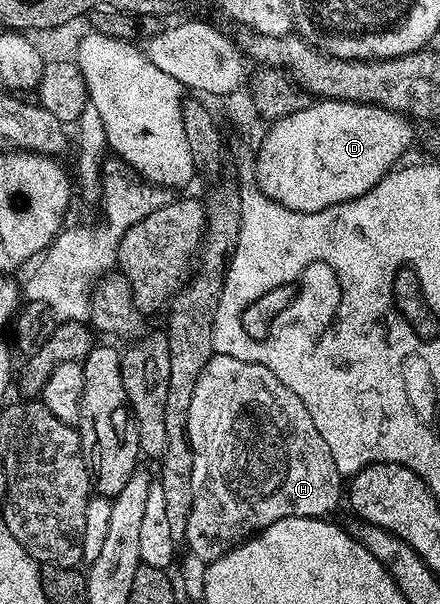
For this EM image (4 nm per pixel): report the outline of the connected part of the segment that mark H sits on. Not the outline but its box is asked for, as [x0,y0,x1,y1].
[189,353,345,561]

